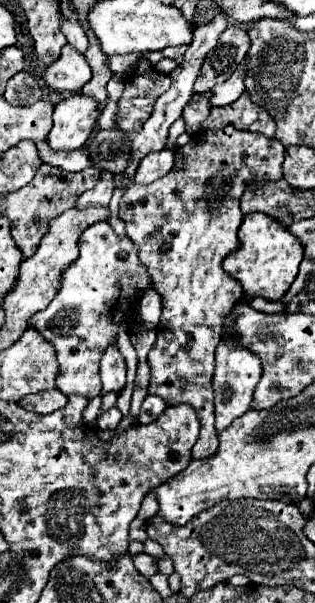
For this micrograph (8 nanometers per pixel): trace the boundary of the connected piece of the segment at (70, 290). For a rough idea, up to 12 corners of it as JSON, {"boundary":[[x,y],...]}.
{"boundary":[[108,222],[80,236],[60,292],[32,316],[58,390],[102,392],[100,358],[152,286]]}

